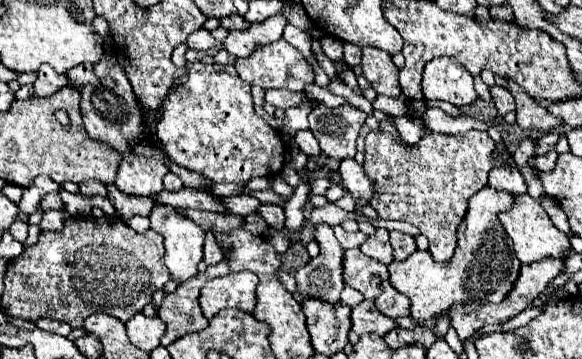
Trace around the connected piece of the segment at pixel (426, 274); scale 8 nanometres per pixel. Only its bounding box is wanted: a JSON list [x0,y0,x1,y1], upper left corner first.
[389,186,521,322]

